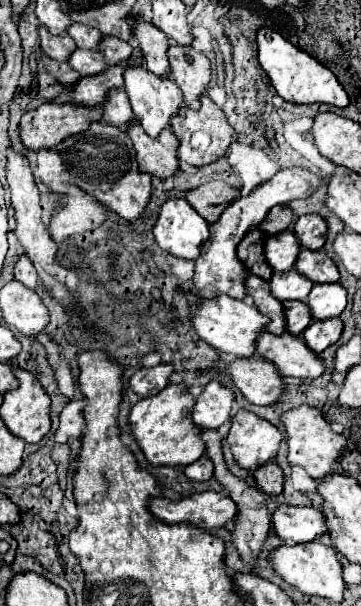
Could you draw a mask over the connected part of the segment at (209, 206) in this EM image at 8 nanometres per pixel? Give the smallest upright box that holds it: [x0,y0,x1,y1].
[186,182,240,224]

